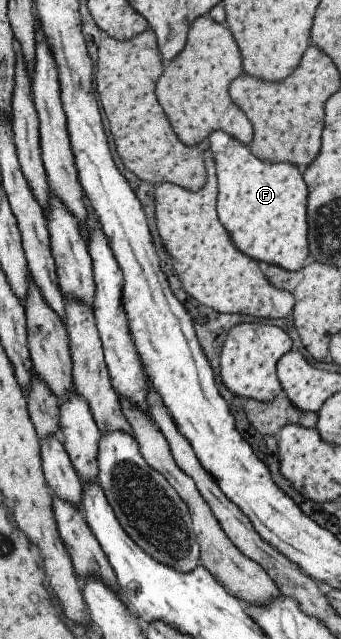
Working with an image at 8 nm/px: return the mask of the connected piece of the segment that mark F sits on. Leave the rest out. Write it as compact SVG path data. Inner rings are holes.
M216 130L208 136L209 154L215 163L217 181L217 196L215 210L220 225L226 230L234 247L257 261L262 266L272 264L286 271L294 273L304 265L304 258L308 257L308 242L306 235L306 185L296 167L286 163L270 163L260 161L252 155L249 147L232 141L224 132Z

